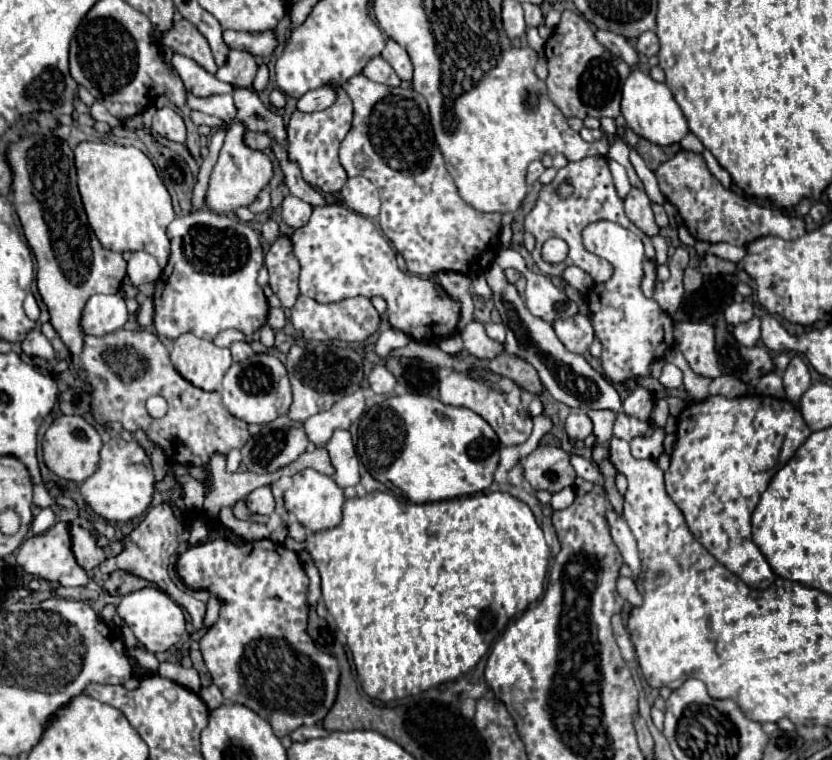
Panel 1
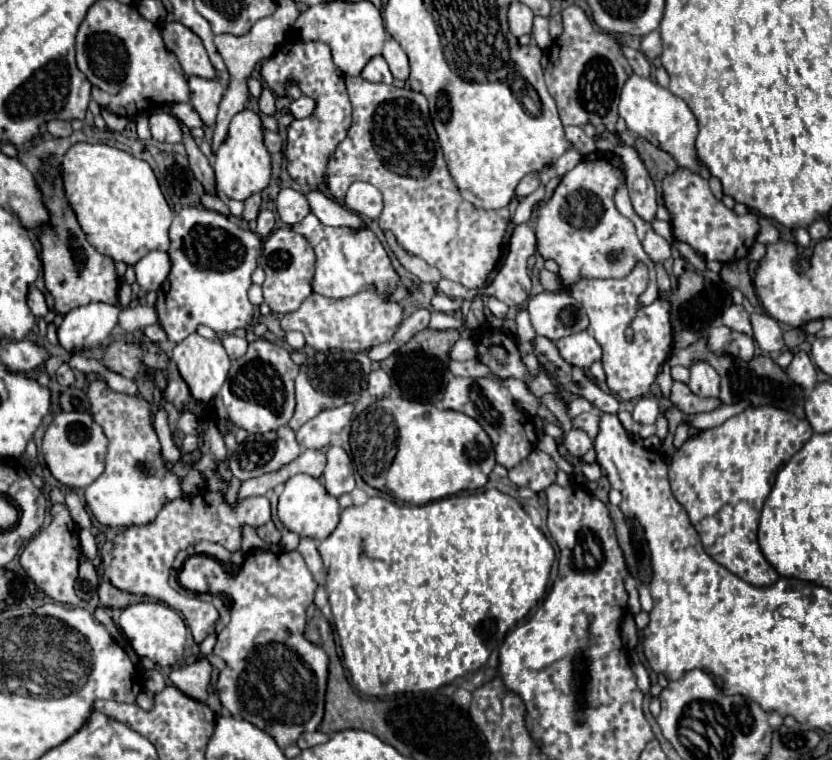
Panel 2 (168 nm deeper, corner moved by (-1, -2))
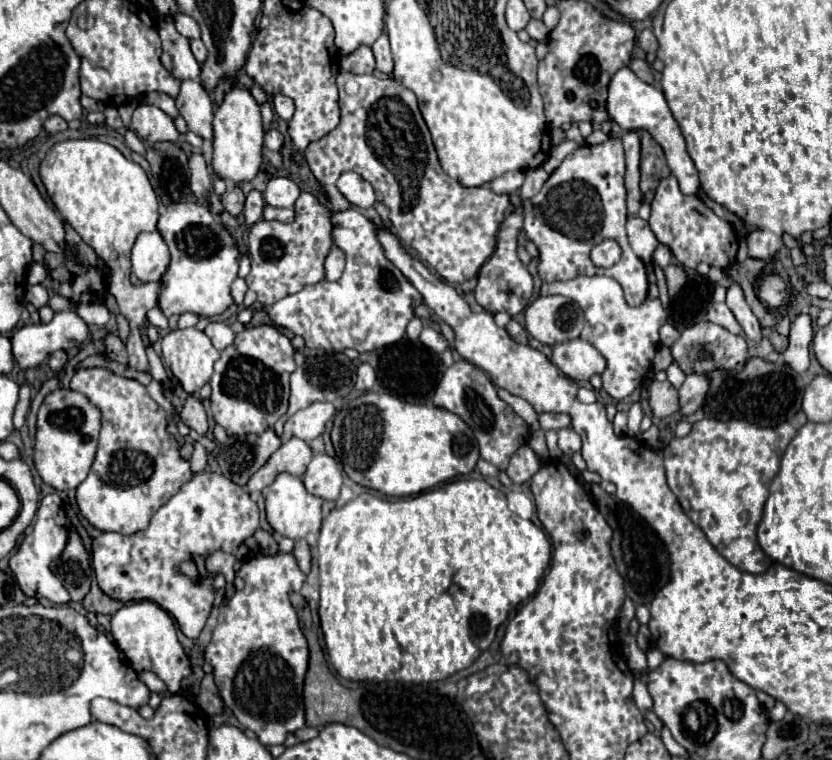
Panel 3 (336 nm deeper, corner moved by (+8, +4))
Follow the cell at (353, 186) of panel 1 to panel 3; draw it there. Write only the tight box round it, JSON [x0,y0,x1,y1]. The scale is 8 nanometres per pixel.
[337,172,375,208]

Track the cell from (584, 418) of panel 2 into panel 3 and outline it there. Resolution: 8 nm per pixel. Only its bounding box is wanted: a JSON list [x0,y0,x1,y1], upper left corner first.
[539,414,571,430]

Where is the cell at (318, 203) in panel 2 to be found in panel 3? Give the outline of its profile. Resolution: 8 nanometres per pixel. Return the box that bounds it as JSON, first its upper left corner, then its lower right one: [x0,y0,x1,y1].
[269,208,423,352]

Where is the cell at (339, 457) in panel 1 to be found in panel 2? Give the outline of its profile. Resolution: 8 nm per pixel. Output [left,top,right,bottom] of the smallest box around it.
[324,446,356,496]

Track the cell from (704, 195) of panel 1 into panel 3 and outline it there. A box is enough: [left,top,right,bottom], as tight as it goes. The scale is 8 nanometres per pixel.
[649,176,737,268]

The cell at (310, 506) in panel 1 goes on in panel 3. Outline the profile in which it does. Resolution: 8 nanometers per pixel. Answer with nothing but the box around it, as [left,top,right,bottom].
[265,474,323,540]

